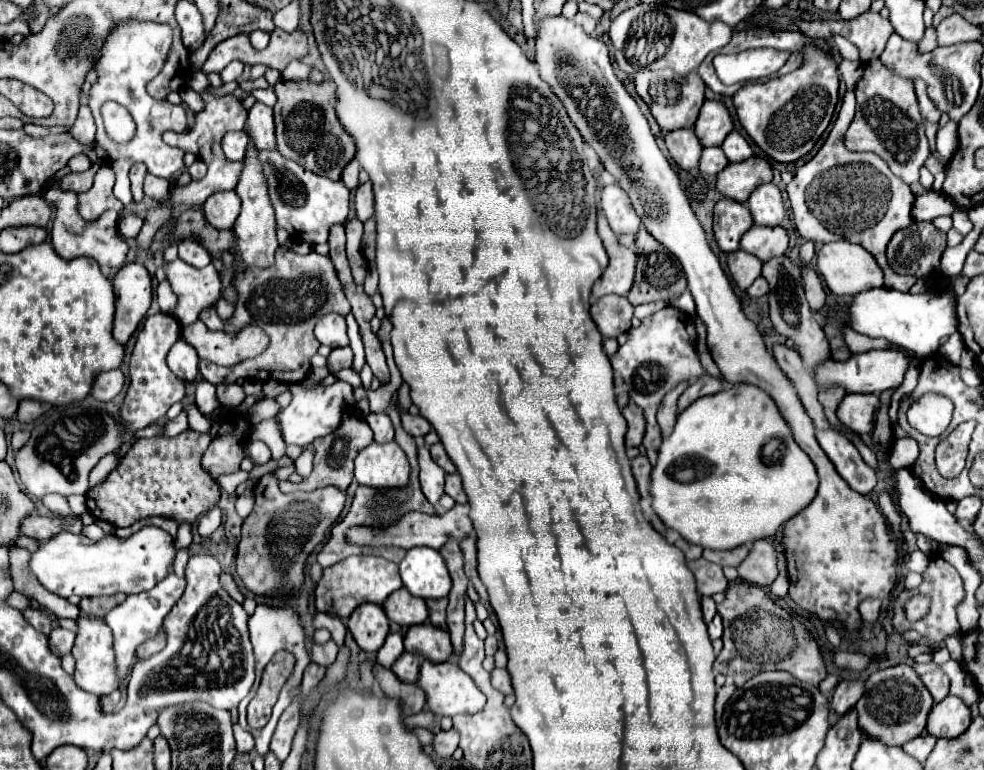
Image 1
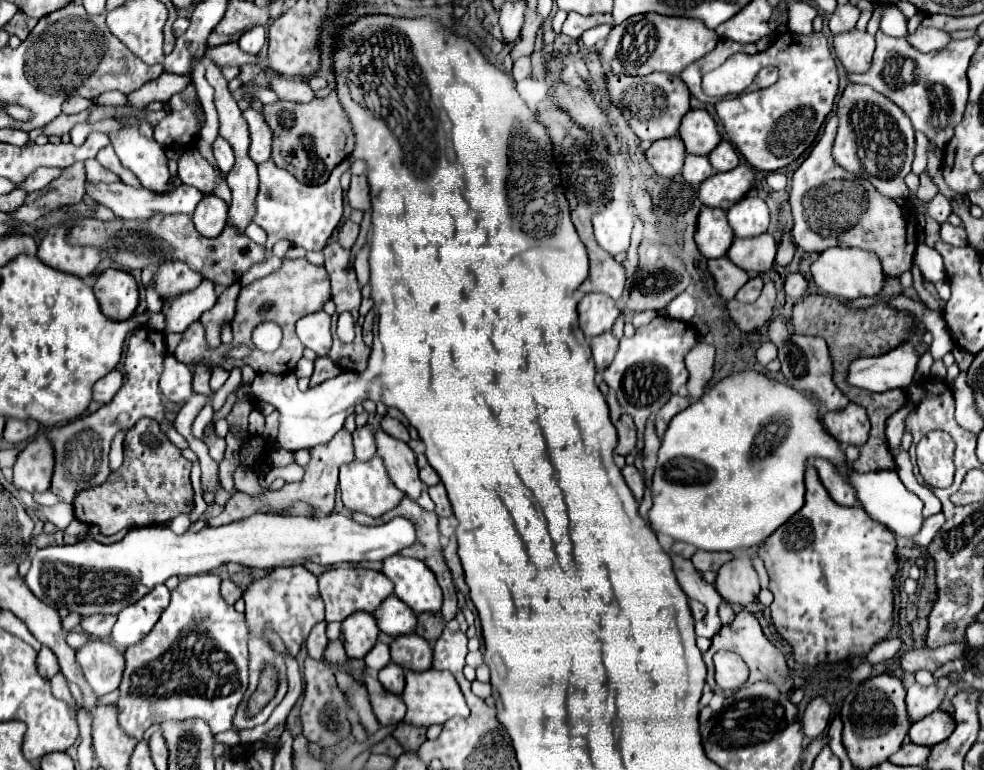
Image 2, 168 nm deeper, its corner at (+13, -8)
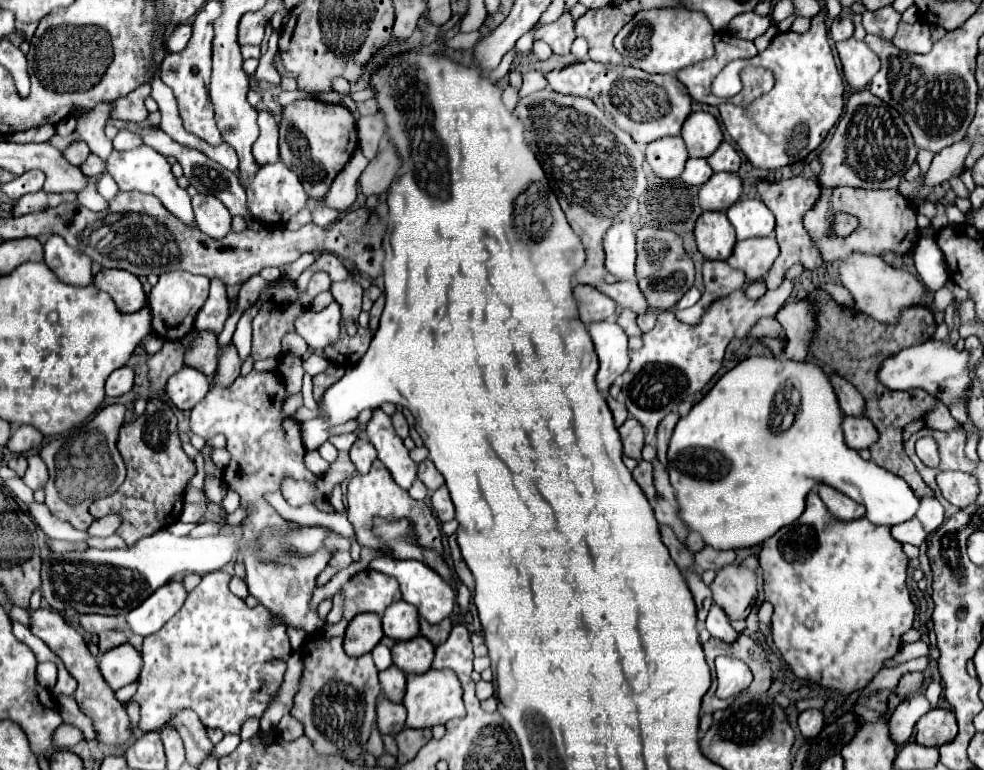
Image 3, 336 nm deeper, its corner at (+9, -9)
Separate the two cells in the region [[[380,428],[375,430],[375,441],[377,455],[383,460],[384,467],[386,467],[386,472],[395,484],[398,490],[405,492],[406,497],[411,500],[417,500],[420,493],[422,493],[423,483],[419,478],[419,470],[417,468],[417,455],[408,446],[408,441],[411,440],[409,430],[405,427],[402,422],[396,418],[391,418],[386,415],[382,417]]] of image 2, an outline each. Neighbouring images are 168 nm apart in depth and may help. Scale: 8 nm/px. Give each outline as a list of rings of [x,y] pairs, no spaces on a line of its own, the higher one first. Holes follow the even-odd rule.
[[[388,415],[383,416],[379,426],[381,430],[384,430],[384,432],[390,434],[393,438],[402,440],[402,442],[407,443],[411,440],[409,430],[396,418],[391,418]]]
[[[380,428],[375,430],[377,455],[383,460],[386,472],[398,490],[405,492],[406,497],[417,500],[422,493],[423,483],[419,478],[417,455],[408,443],[393,438]]]

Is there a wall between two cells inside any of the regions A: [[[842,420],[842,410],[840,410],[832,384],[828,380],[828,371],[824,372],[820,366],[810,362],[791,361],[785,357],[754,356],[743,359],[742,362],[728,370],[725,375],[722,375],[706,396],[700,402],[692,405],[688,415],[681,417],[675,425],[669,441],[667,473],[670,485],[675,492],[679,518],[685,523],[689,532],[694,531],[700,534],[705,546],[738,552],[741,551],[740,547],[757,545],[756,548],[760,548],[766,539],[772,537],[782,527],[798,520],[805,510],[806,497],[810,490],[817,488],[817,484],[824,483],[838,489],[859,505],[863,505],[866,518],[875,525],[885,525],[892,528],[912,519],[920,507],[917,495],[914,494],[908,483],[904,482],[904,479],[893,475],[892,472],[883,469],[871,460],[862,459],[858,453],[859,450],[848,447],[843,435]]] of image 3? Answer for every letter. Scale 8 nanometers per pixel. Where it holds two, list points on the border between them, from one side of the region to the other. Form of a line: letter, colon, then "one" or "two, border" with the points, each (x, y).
A: one

